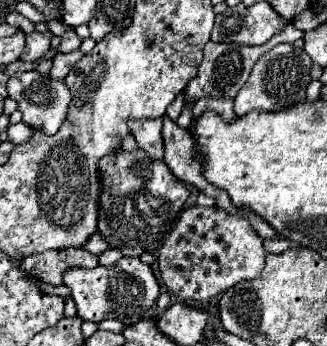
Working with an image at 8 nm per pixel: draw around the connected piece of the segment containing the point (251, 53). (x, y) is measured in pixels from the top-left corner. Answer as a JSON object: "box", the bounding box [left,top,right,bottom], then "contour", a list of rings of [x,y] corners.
{"box":[185,24,305,106],"contour":[[[289,24],[283,32],[275,34],[267,44],[263,46],[239,46],[239,44],[215,44],[215,42],[207,42],[205,46],[205,58],[199,66],[199,74],[187,84],[185,88],[185,104],[193,106],[199,98],[203,96],[211,96],[211,98],[235,98],[237,92],[241,90],[241,86],[247,82],[249,72],[255,64],[255,60],[261,56],[261,52],[267,52],[267,48],[273,48],[279,42],[295,42],[299,38],[303,38],[305,32],[295,28],[293,24]]]}

